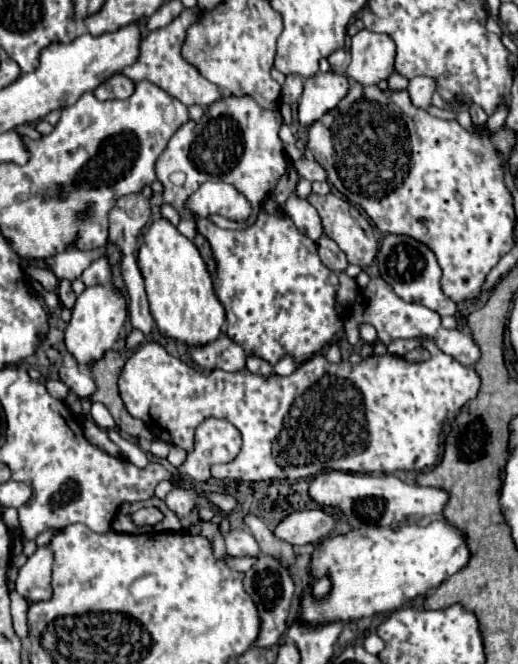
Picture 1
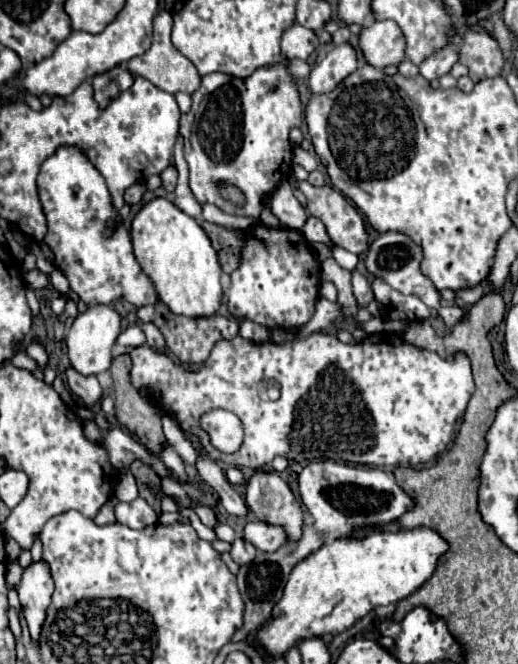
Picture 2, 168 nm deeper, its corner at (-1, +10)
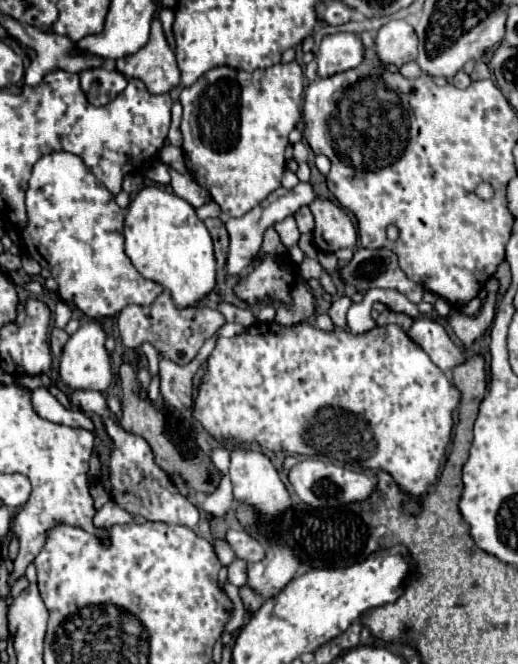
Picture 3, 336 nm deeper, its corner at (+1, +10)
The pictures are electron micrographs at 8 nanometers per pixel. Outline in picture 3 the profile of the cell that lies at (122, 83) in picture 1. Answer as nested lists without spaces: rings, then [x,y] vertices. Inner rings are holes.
[[[103,66],[83,70],[79,72],[79,78],[87,100],[95,106],[105,106],[127,86],[127,78],[121,72],[107,70]]]

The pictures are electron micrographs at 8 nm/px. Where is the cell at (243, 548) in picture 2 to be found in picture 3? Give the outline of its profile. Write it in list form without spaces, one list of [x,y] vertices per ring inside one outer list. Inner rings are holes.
[[[233,560],[229,566],[229,584],[241,588],[247,582],[247,564],[241,560]]]

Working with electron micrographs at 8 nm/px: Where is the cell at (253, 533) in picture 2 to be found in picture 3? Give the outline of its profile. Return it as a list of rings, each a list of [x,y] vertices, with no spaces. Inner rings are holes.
[[[227,530],[225,542],[235,552],[235,558],[245,560],[247,564],[259,562],[261,558],[265,558],[265,548],[243,530]]]

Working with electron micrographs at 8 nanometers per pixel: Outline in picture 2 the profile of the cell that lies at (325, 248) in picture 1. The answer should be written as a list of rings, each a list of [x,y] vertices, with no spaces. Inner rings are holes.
[[[309,218],[307,220],[307,224],[301,228],[301,232],[303,232],[303,236],[311,242],[311,244],[315,244],[315,242],[321,242],[321,244],[327,244],[329,248],[333,246],[333,242],[331,242],[331,238],[327,236],[327,230],[325,230],[325,226],[323,226],[323,222],[319,220],[319,218]]]

